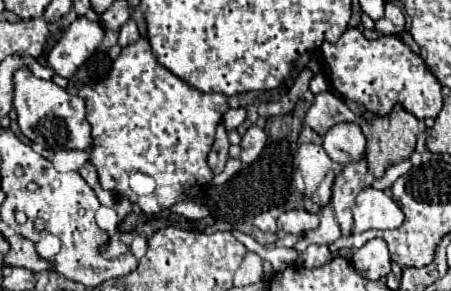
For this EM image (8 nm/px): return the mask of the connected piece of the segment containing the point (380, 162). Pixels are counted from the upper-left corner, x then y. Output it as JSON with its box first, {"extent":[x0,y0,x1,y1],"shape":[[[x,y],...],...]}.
{"extent":[360,106,426,178],"shape":[[[396,106],[390,116],[376,116],[376,114],[370,114],[366,112],[362,118],[360,118],[360,128],[362,128],[362,134],[366,136],[366,160],[368,160],[368,172],[374,176],[374,178],[382,178],[384,172],[392,166],[392,164],[398,164],[406,158],[410,158],[410,154],[414,152],[416,148],[416,138],[426,130],[424,122],[420,118],[416,118],[414,114],[410,112],[404,112],[402,106]]]}

